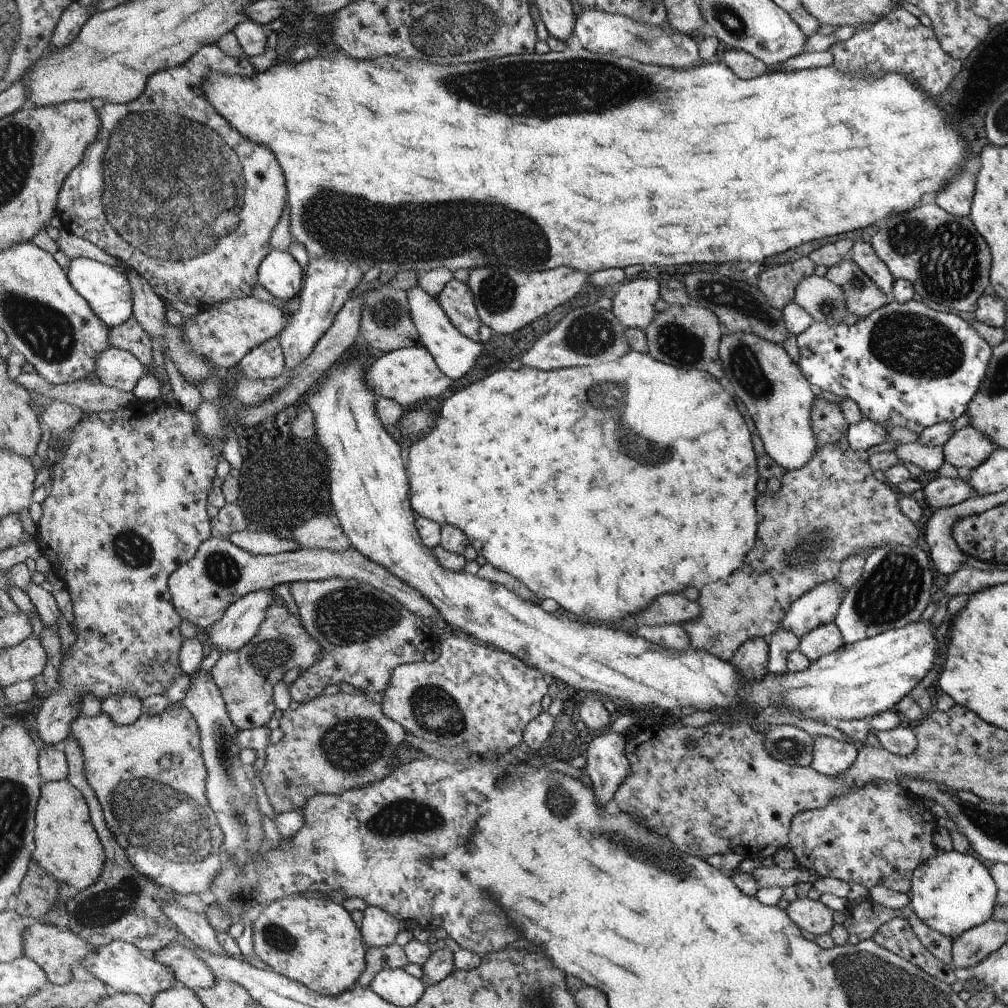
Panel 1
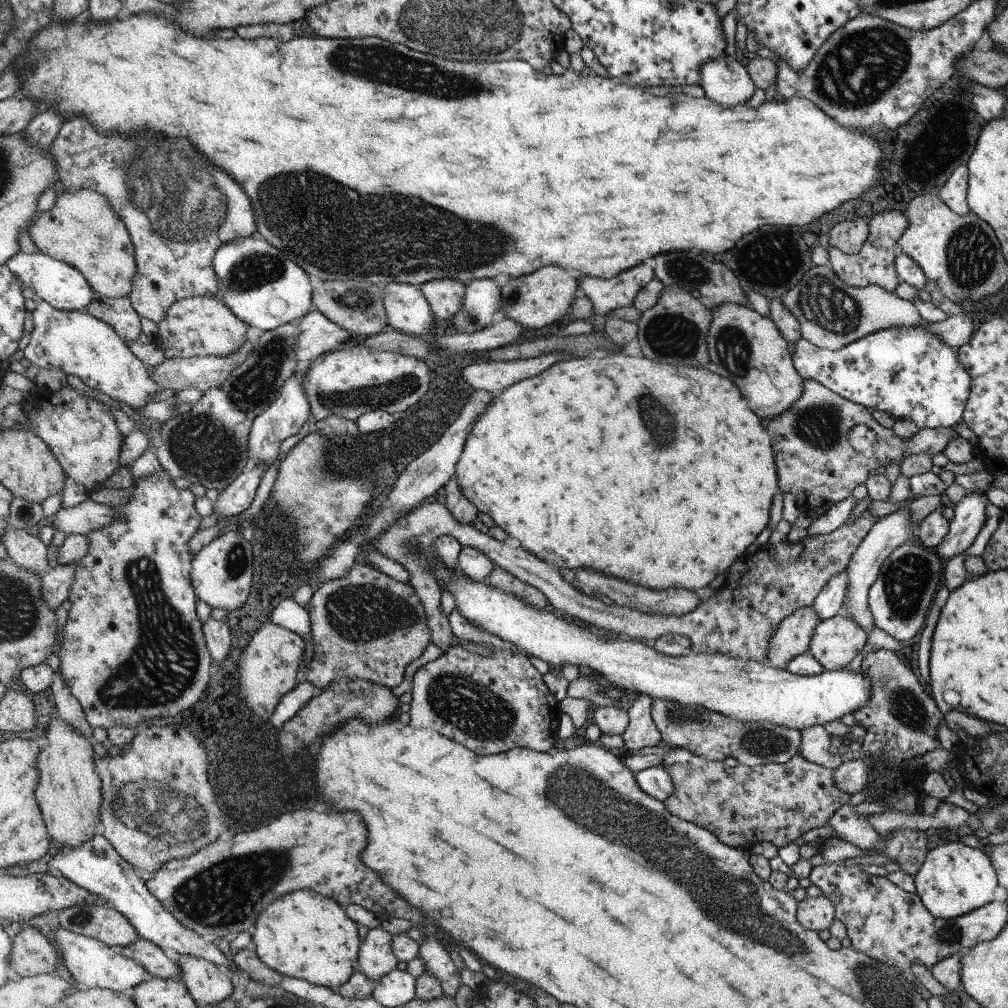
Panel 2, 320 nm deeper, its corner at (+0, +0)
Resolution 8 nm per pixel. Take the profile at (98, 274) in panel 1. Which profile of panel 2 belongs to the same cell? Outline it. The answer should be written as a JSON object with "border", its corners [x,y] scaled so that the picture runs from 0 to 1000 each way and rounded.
{"border":[[[20,249],[10,256],[7,263],[22,283],[34,288],[34,296],[46,299],[59,309],[81,309],[96,296],[95,290],[80,269],[66,260],[52,256],[49,252],[27,252]]]}

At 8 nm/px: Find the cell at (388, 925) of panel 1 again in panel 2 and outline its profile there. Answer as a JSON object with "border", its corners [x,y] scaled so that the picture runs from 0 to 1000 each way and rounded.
{"border":[[[378,919],[367,922],[356,942],[356,957],[353,959],[365,973],[373,976],[393,961],[395,951],[388,941],[391,933]]]}

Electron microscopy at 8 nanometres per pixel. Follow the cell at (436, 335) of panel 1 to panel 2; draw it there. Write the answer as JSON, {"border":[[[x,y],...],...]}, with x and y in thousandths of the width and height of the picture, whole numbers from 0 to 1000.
{"border":[[[388,281],[379,287],[387,323],[406,332],[426,333],[431,312],[419,287],[405,281]]]}

